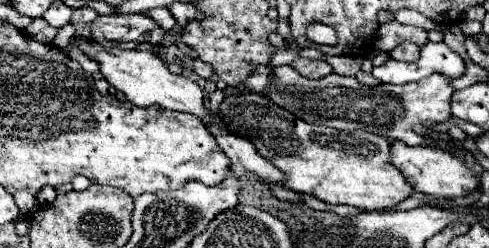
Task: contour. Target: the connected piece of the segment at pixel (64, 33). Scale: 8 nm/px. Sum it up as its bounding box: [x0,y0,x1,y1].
[52,23,75,47]

